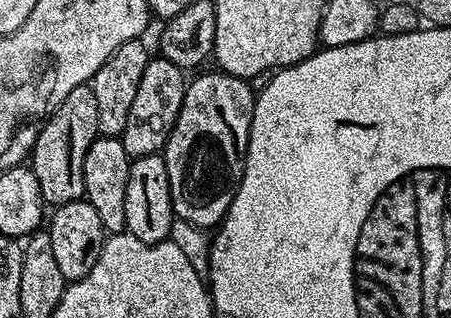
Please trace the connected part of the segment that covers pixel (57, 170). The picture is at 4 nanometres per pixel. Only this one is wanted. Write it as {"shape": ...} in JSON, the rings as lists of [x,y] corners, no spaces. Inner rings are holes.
{"shape":[[[86,83],[75,87],[75,91],[63,99],[61,106],[42,125],[33,144],[31,168],[35,179],[39,179],[39,191],[46,206],[56,207],[84,198],[83,159],[87,159],[87,147],[91,147],[93,140],[99,136],[98,119],[95,91],[92,84]]]}

